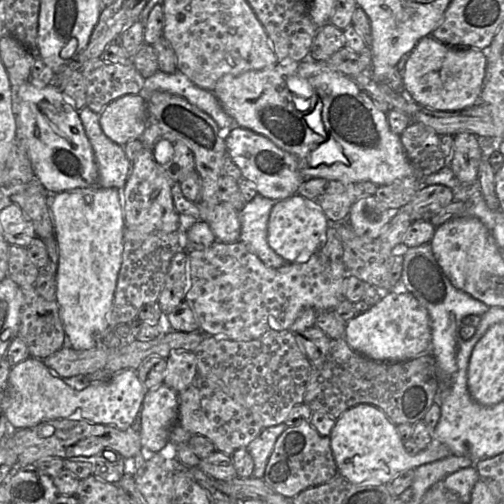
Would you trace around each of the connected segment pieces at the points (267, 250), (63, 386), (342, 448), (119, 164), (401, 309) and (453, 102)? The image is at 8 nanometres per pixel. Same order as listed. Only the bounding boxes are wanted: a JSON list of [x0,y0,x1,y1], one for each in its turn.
[[238,194,287,268],[2,357,147,430],[329,403,451,484],[78,106,132,190],[344,285,432,362],[402,36,487,111]]

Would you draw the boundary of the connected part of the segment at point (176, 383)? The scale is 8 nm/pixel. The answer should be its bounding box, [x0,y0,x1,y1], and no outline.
[163,351,198,394]

